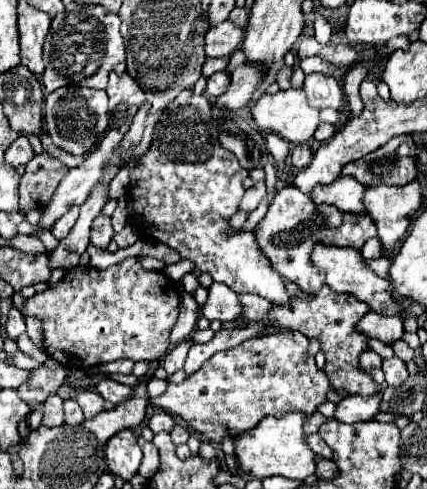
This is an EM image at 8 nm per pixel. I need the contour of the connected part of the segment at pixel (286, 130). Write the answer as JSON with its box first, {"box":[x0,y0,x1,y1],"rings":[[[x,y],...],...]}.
{"box":[251,89,321,145],"rings":[[[287,89],[287,91],[275,93],[275,95],[265,93],[257,101],[257,107],[253,107],[251,115],[253,115],[253,119],[255,119],[255,123],[257,123],[257,127],[261,131],[273,131],[279,137],[283,137],[285,141],[293,143],[293,145],[307,143],[309,139],[313,139],[315,129],[321,125],[319,109],[313,109],[309,105],[307,95],[305,95],[305,89]]]}

